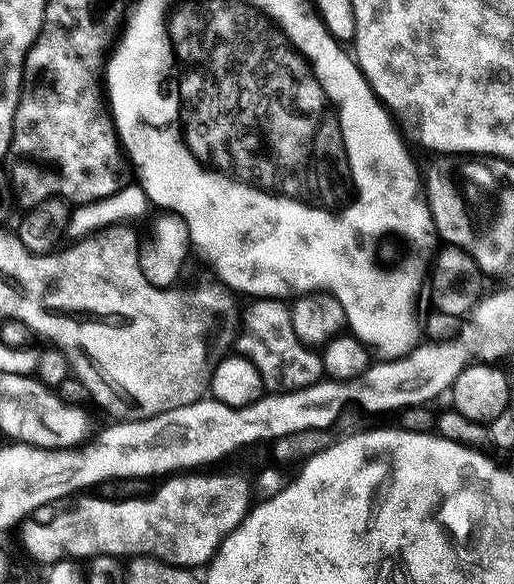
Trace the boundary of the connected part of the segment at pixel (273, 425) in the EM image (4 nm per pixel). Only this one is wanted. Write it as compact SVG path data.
M446 340L440 342L422 342L413 348L407 355L401 356L397 360L381 360L370 363L369 369L361 376L351 380L331 380L322 378L316 384L307 386L303 390L294 392L269 392L260 396L253 403L253 446L261 446L264 440L275 442L287 434L299 434L299 430L319 430L329 428L343 415L356 406L362 413L368 412L394 412L400 413L406 408L416 404L428 405L429 400L436 396L441 396L452 389L455 378L459 378L459 366L465 366L461 360L461 352L469 352L465 344L448 344Z

